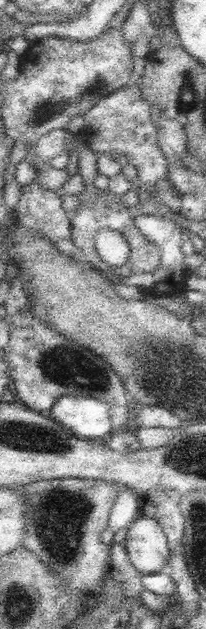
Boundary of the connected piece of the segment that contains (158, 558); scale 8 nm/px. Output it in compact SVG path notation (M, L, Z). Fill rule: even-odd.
M144 516L129 525L125 547L133 567L141 575L168 570L171 548L163 528L154 517Z

